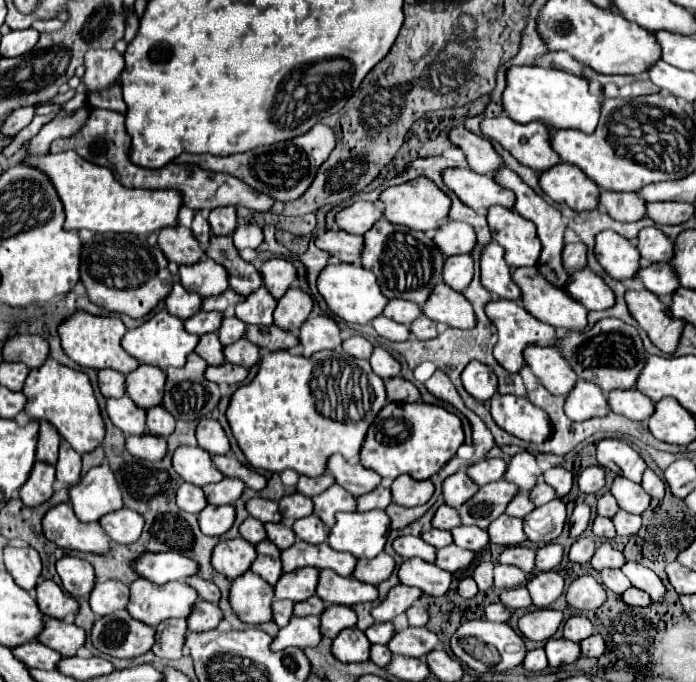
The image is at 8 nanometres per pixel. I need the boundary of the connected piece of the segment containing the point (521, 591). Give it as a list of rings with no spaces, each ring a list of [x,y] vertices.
[[[525,585],[501,591],[499,599],[509,609],[529,609],[531,607],[531,597],[529,597],[529,591]]]

